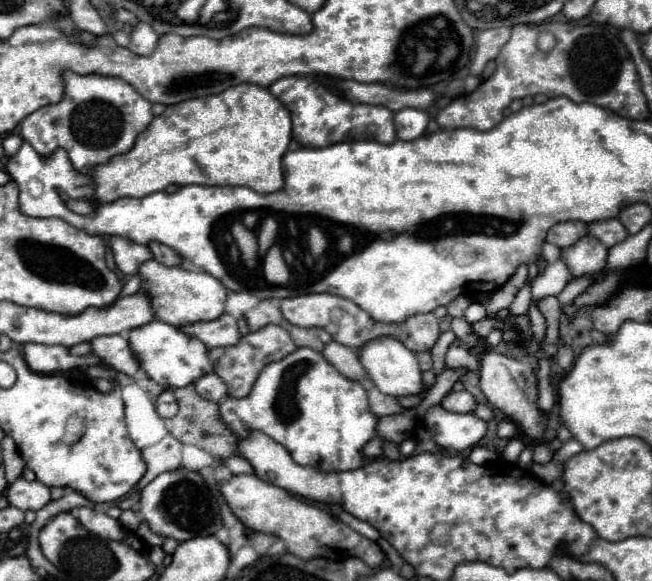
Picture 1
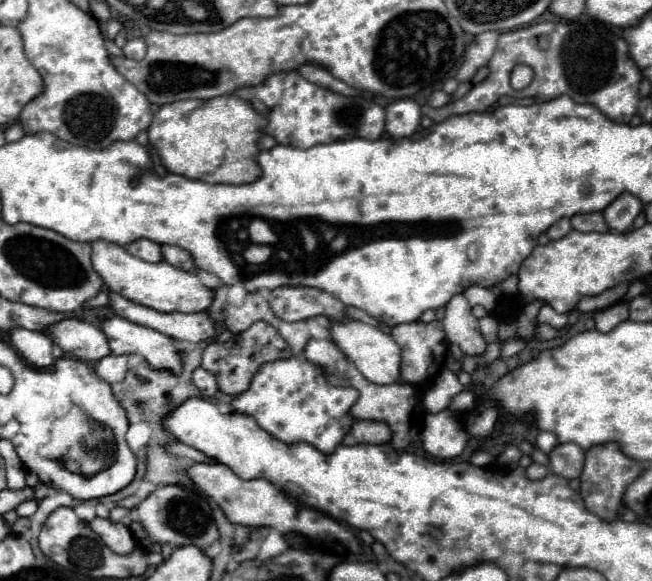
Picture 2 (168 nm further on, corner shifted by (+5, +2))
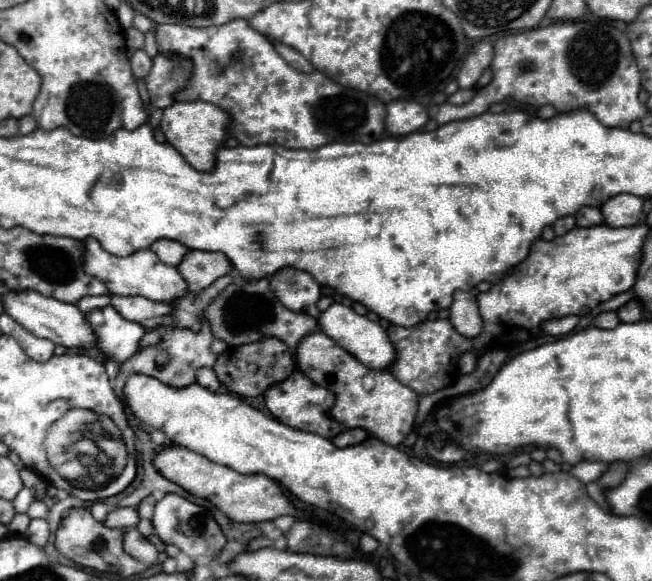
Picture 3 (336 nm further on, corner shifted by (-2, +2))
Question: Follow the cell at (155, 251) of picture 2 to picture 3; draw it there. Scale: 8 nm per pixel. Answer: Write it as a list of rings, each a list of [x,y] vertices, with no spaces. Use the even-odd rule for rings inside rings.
[[[160,239],[156,243],[150,245],[150,249],[160,257],[162,263],[178,267],[180,261],[184,259],[184,255],[190,251],[186,245],[178,243],[178,241],[170,241],[170,239]]]

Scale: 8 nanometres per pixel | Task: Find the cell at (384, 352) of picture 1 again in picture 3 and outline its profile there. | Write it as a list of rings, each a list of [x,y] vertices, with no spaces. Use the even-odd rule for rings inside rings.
[[[332,303],[326,311],[320,313],[318,325],[342,349],[346,349],[348,353],[352,353],[358,361],[362,361],[370,369],[388,369],[390,363],[394,361],[394,353],[396,351],[394,351],[394,347],[392,347],[386,331],[378,323],[370,321],[366,315],[358,315],[352,307],[346,307],[342,303]]]

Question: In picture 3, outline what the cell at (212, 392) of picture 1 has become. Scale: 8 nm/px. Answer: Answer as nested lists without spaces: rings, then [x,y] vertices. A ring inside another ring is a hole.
[[[202,367],[196,373],[196,383],[202,385],[202,387],[206,387],[206,389],[210,389],[210,391],[218,391],[218,387],[220,387],[220,381],[218,381],[216,373],[212,369],[208,369],[208,367]]]

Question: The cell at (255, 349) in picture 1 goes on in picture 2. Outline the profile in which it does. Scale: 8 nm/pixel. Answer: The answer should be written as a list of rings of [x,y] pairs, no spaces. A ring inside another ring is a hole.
[[[257,321],[247,331],[239,333],[239,335],[233,335],[233,339],[225,341],[225,343],[211,341],[205,347],[201,367],[207,369],[207,371],[211,371],[217,377],[217,385],[219,385],[219,389],[223,393],[227,393],[227,395],[239,395],[239,393],[243,393],[249,387],[253,375],[257,373],[257,369],[263,363],[277,361],[277,359],[287,359],[289,355],[291,355],[291,349],[287,347],[285,339],[277,333],[277,329],[273,329],[265,321]]]

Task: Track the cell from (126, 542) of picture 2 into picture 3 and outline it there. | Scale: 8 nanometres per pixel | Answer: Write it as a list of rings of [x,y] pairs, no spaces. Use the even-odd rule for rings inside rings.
[[[134,527],[124,529],[124,551],[130,553],[134,559],[146,563],[146,565],[158,563],[156,547],[146,537],[142,537]]]

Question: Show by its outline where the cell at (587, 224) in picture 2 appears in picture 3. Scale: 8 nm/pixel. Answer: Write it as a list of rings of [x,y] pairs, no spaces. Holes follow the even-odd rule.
[[[582,207],[576,213],[578,227],[592,227],[592,225],[600,225],[600,223],[602,223],[602,213],[598,207]]]

